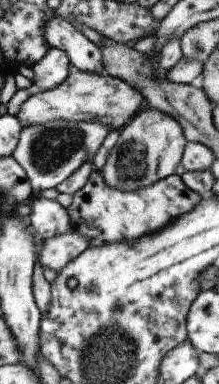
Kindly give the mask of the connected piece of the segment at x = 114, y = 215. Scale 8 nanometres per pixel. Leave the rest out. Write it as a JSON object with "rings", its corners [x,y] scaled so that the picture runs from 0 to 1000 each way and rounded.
{"rings":[[[425,438],[393,477],[329,508],[297,549],[320,599],[356,602],[384,622],[402,622],[406,643],[452,643],[484,633],[603,633],[658,612],[712,607],[776,586],[813,560],[895,539],[913,518],[804,453],[767,456],[676,487],[630,487],[621,497],[539,497],[493,487],[466,471],[457,443]]]}

